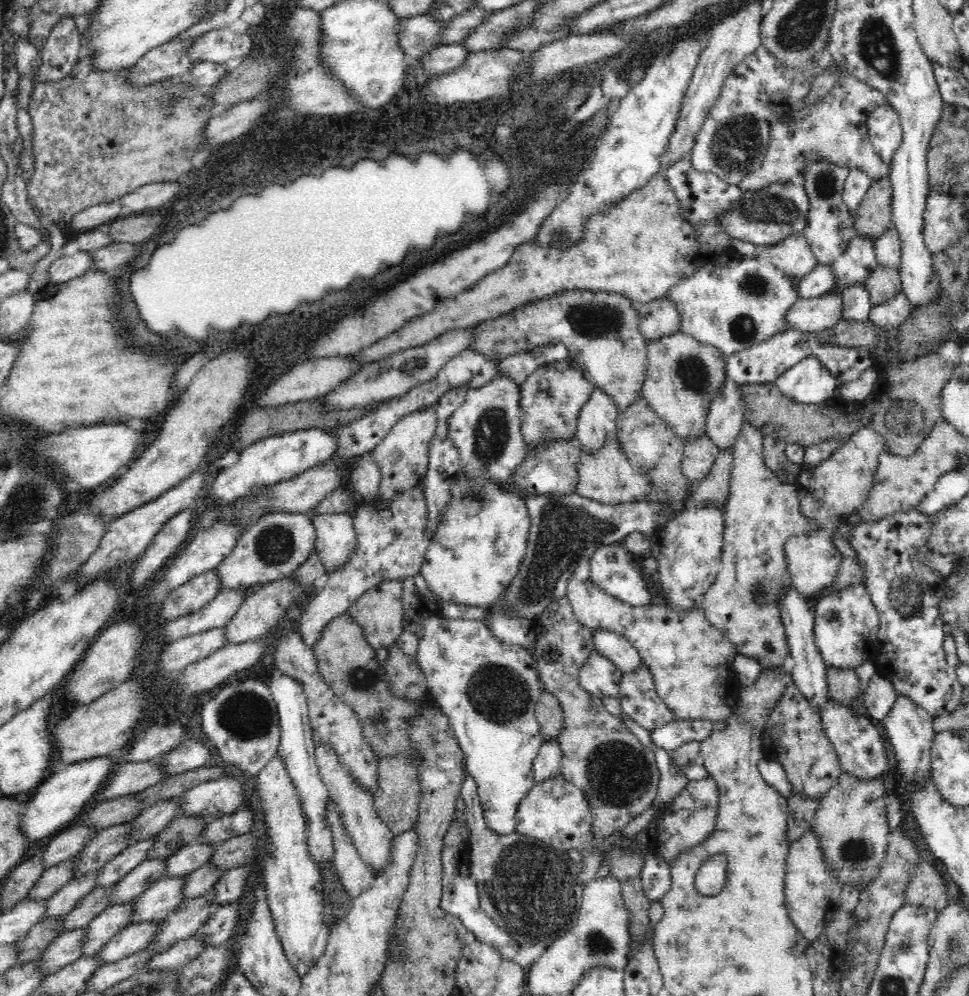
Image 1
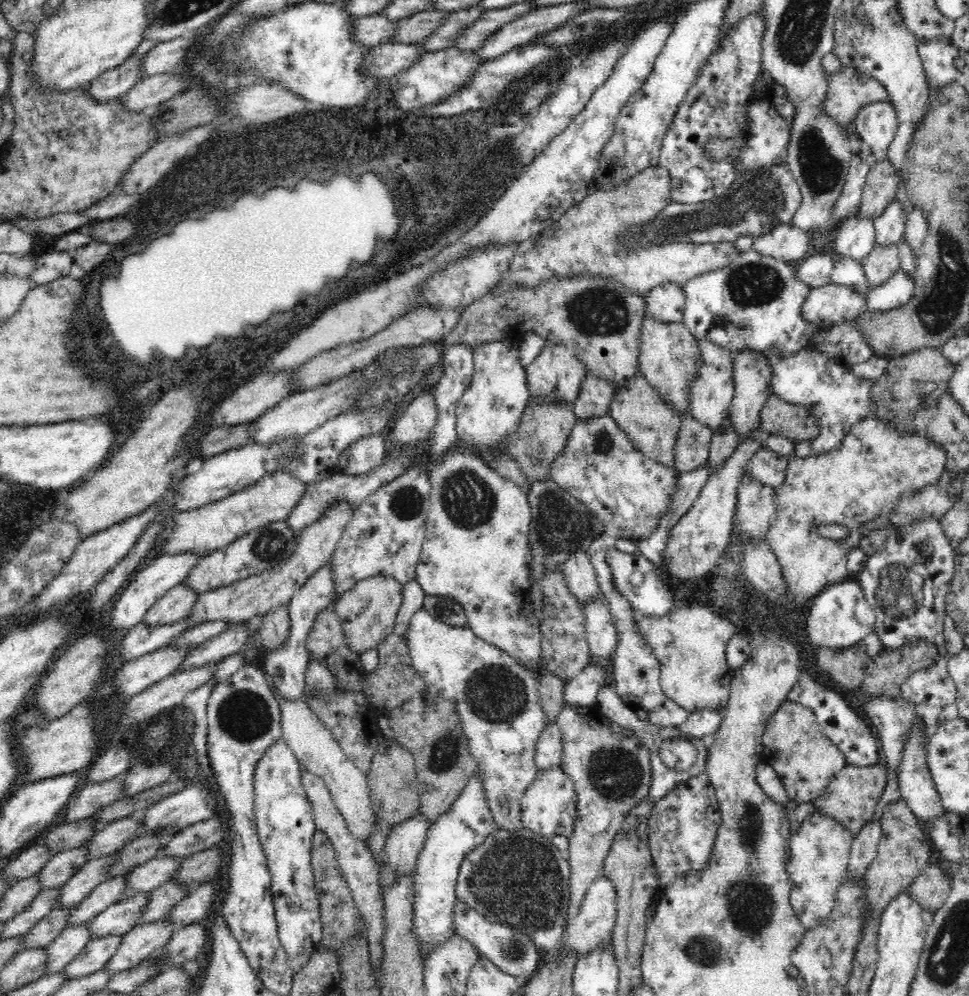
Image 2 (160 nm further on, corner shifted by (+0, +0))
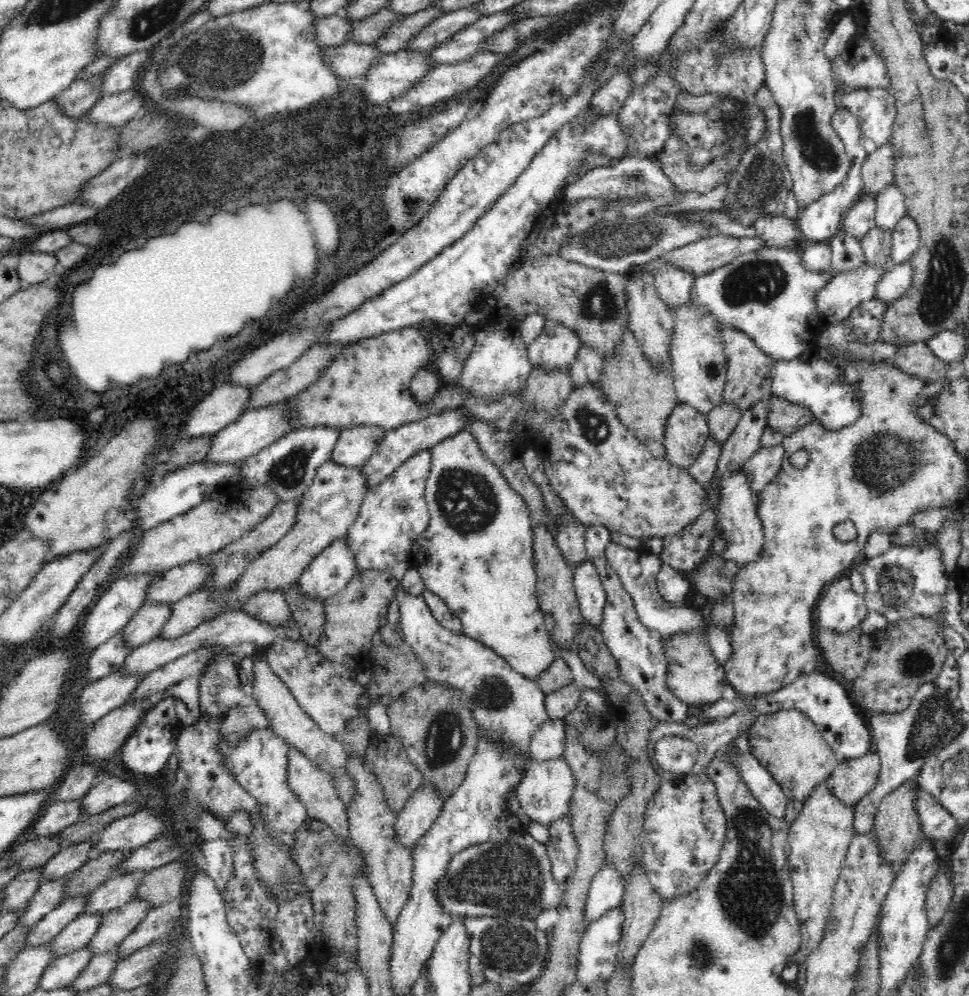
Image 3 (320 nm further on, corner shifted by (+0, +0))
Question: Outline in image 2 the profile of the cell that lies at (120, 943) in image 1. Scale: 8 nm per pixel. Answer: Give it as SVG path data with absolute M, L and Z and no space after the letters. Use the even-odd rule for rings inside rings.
M104 936L88 942L86 950L82 950L68 966L64 967L67 978L74 979L102 971L106 962L116 954L120 946L121 936Z

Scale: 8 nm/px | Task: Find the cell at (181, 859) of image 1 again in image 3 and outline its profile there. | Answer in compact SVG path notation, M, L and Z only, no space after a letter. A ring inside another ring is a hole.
M146 870L117 874L108 882L98 886L86 900L82 915L105 915L128 902L134 901L140 878Z

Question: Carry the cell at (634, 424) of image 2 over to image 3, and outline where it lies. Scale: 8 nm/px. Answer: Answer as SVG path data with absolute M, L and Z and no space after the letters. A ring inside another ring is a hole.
M626 327L613 357L603 358L603 371L599 378L601 388L616 410L622 425L655 457L664 457L664 432L666 422L679 404L673 378L668 370L658 370L648 361L638 339Z

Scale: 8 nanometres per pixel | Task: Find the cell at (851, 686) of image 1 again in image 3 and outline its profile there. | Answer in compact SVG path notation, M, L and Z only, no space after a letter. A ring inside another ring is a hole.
M860 625L843 633L820 628L817 640L828 666L844 680L858 678L870 660L872 639Z

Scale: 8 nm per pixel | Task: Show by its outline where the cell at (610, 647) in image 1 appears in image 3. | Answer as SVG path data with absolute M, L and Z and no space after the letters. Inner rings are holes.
M589 560L576 566L573 570L575 593L583 619L600 629L603 608L606 602L606 591L598 569Z

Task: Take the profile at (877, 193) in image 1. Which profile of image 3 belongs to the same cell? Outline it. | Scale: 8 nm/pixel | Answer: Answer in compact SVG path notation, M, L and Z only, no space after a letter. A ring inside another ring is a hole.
M891 141L876 147L861 166L863 193L875 196L895 182L894 151Z

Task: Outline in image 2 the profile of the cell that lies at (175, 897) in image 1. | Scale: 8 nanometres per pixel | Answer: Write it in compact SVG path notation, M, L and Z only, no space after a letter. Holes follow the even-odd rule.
M138 893L128 896L118 904L108 906L104 912L90 920L90 938L104 938L104 936L121 936L138 926L138 918L144 914L144 906L148 904L150 893Z

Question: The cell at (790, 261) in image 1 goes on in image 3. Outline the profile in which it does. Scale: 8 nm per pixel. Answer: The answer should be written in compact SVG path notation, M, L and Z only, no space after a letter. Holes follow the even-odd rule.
M760 213L754 223L755 236L764 240L768 247L795 248L796 241L800 238L800 231L794 219Z

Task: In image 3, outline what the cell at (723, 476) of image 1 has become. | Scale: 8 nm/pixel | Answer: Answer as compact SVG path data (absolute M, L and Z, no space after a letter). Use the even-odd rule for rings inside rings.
M723 402L716 406L710 414L707 415L709 425L709 437L716 441L716 444L724 446L724 442L732 436L732 432L736 430L743 412L739 410L739 406L730 402Z

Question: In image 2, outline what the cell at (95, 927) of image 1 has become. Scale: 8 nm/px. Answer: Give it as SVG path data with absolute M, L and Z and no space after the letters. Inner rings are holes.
M90 922L62 930L46 946L46 953L48 953L48 960L46 960L46 967L44 969L46 976L61 972L82 950L86 950L88 942L91 941L88 924Z

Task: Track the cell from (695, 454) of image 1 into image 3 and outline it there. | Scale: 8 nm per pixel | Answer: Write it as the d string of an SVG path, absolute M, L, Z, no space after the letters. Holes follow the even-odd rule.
M679 403L666 422L664 457L675 466L690 469L709 435L707 416L696 411L693 406Z

